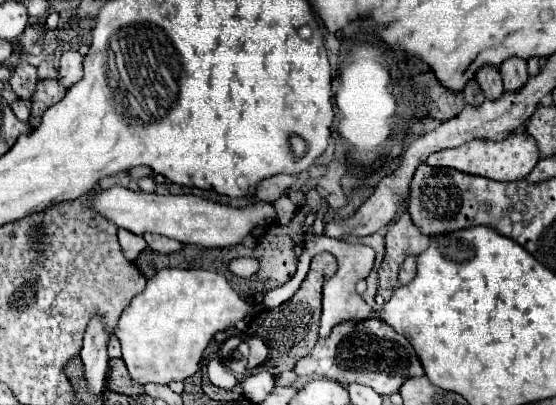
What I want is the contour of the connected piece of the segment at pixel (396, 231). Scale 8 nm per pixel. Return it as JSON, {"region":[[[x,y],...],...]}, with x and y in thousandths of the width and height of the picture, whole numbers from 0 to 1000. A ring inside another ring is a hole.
{"region":[[[727,523],[712,548],[701,553],[694,578],[694,637],[680,667],[683,711],[716,706],[716,662],[730,632],[752,632],[770,612],[773,583],[759,578],[734,523]]]}

